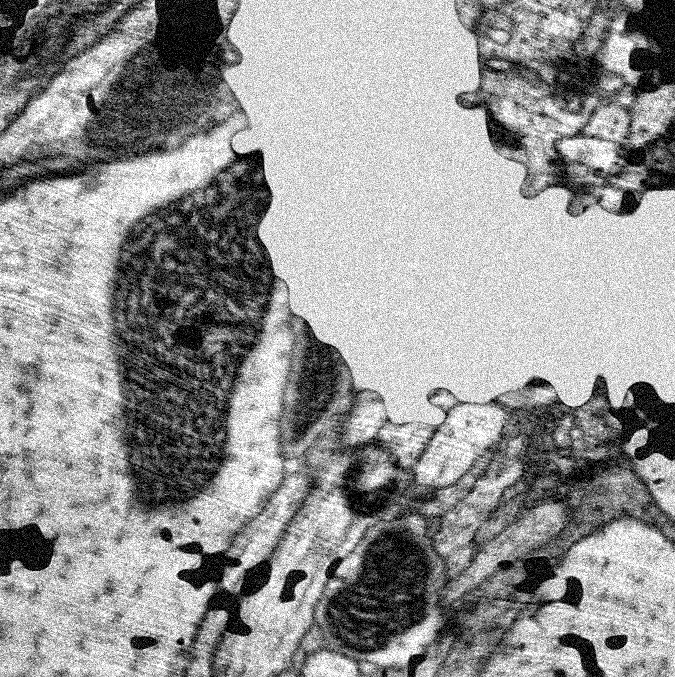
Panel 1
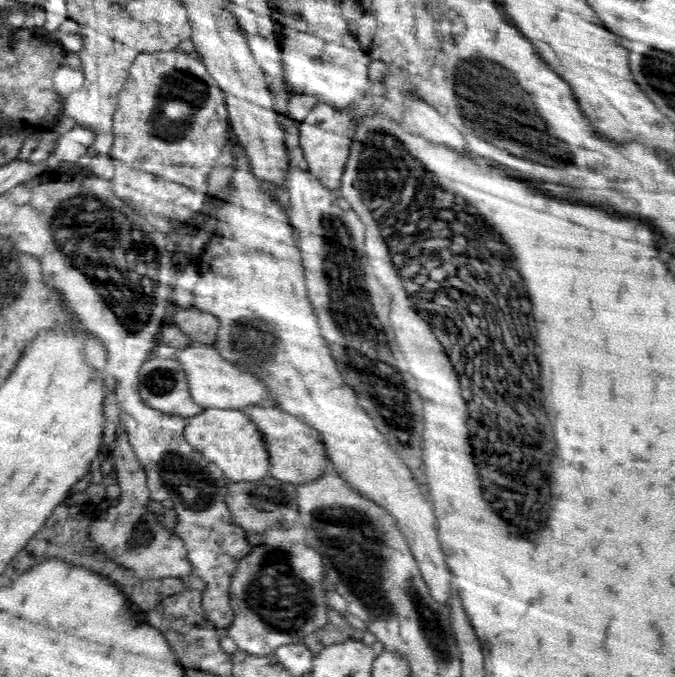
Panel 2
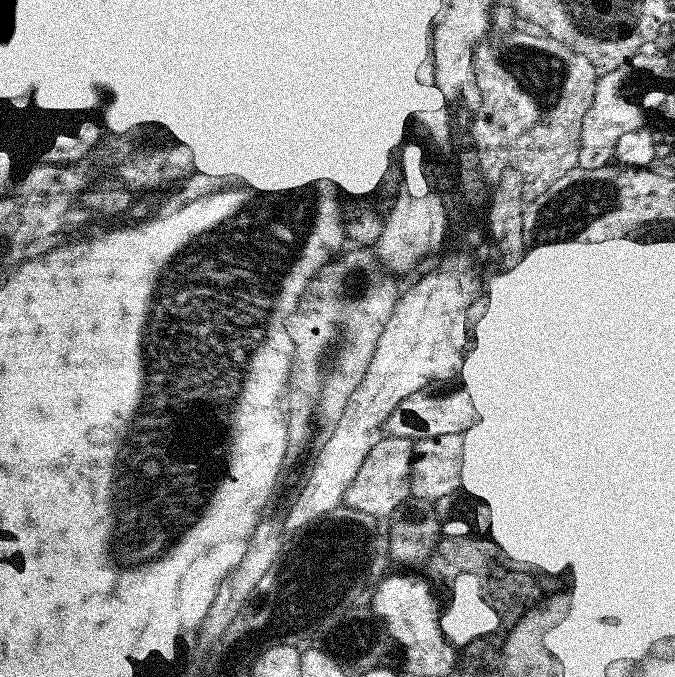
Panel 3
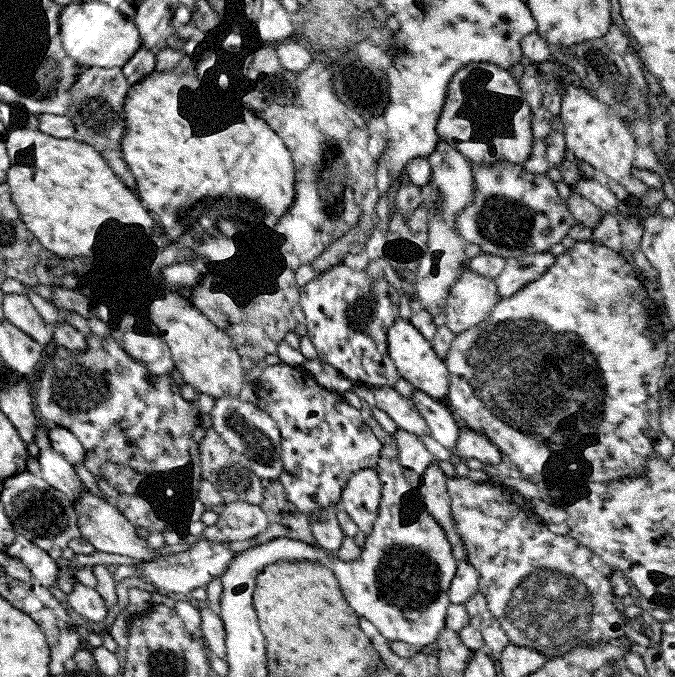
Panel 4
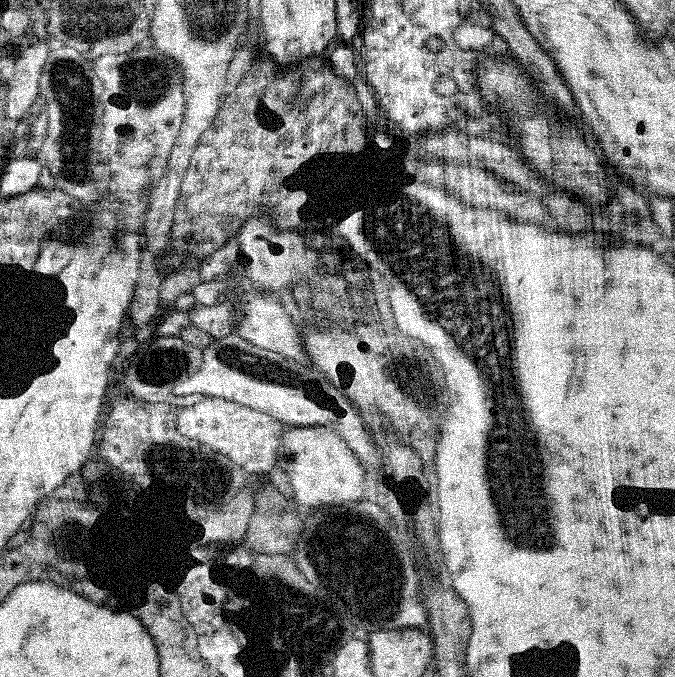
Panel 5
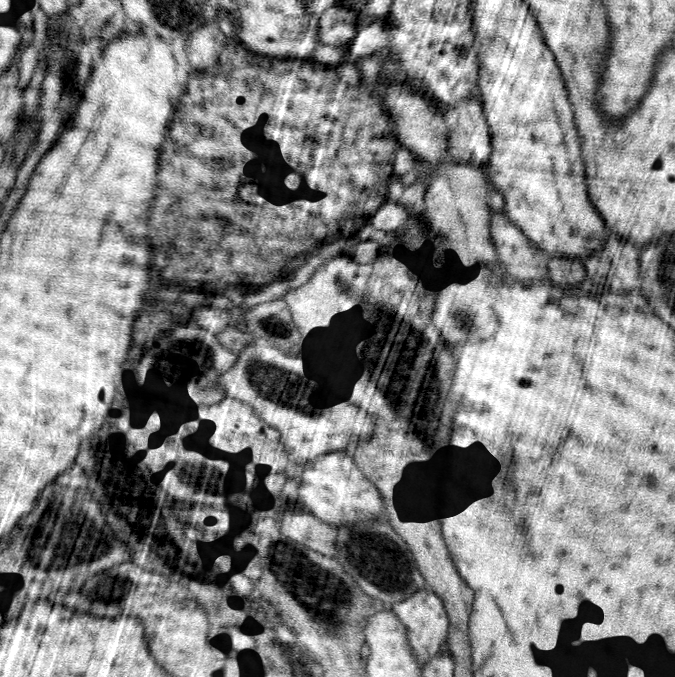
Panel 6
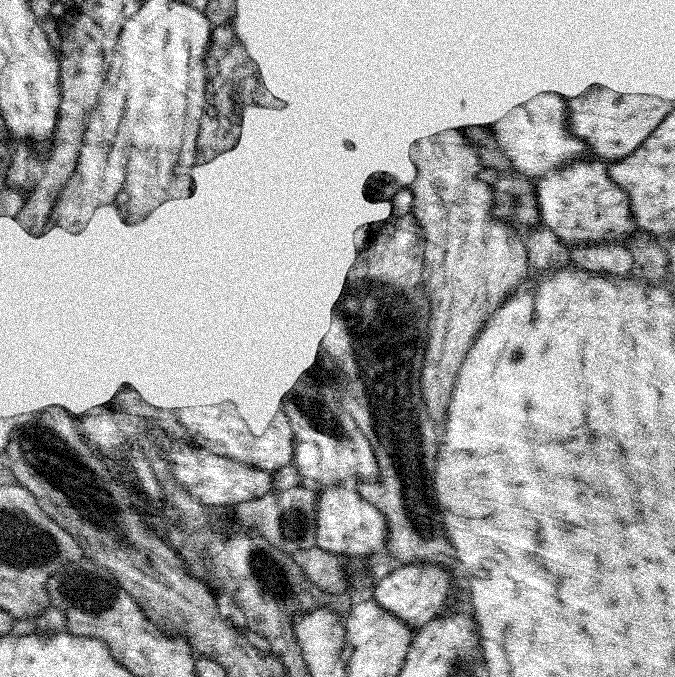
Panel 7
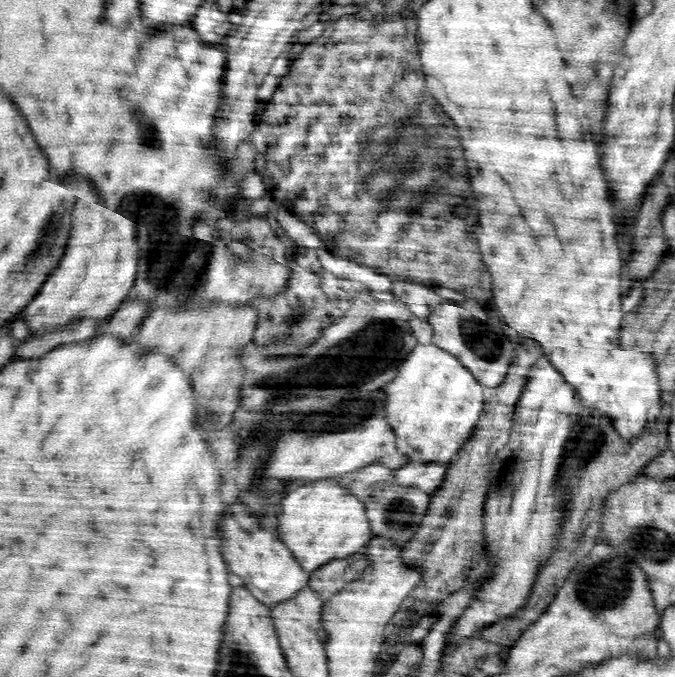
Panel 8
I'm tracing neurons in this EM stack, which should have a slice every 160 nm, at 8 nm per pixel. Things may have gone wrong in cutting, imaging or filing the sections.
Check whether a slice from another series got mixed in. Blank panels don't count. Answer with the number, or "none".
4

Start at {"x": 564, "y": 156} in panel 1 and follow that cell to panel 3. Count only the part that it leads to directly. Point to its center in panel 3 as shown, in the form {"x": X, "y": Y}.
{"x": 635, "y": 148}

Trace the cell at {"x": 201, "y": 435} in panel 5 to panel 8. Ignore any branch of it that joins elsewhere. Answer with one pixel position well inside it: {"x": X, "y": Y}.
{"x": 437, "y": 405}

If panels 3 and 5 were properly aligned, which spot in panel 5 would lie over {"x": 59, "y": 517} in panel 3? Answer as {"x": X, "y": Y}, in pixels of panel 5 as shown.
{"x": 594, "y": 492}

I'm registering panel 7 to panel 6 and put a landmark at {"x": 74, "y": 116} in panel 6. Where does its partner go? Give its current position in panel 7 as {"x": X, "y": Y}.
{"x": 102, "y": 140}

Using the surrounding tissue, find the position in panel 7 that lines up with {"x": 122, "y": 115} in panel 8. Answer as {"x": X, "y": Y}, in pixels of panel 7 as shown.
{"x": 539, "y": 133}

